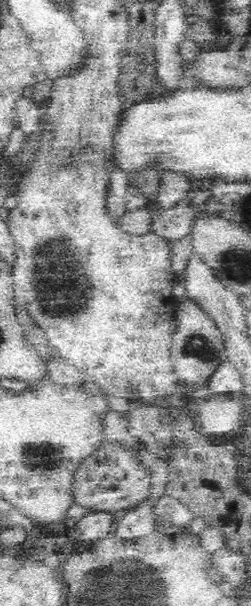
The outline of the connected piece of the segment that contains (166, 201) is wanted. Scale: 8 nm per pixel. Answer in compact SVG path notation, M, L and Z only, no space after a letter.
M161 171L160 185L157 190L157 196L153 203L149 203L147 207L151 209L167 210L173 208L191 188L190 179L185 174L177 171Z

